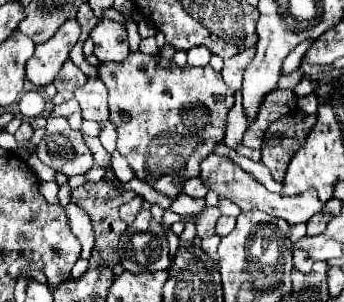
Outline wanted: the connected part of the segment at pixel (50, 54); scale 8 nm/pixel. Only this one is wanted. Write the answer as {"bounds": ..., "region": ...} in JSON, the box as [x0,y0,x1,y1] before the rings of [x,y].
{"bounds":[27,19,81,87],"region":[[[77,19],[67,21],[59,31],[45,43],[37,45],[33,57],[27,61],[27,77],[37,87],[47,87],[55,81],[57,71],[69,57],[69,51],[81,35],[81,25]]]}

